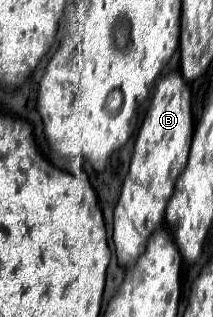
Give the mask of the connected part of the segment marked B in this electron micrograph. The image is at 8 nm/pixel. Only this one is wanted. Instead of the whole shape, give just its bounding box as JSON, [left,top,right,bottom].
[114,71,194,269]

